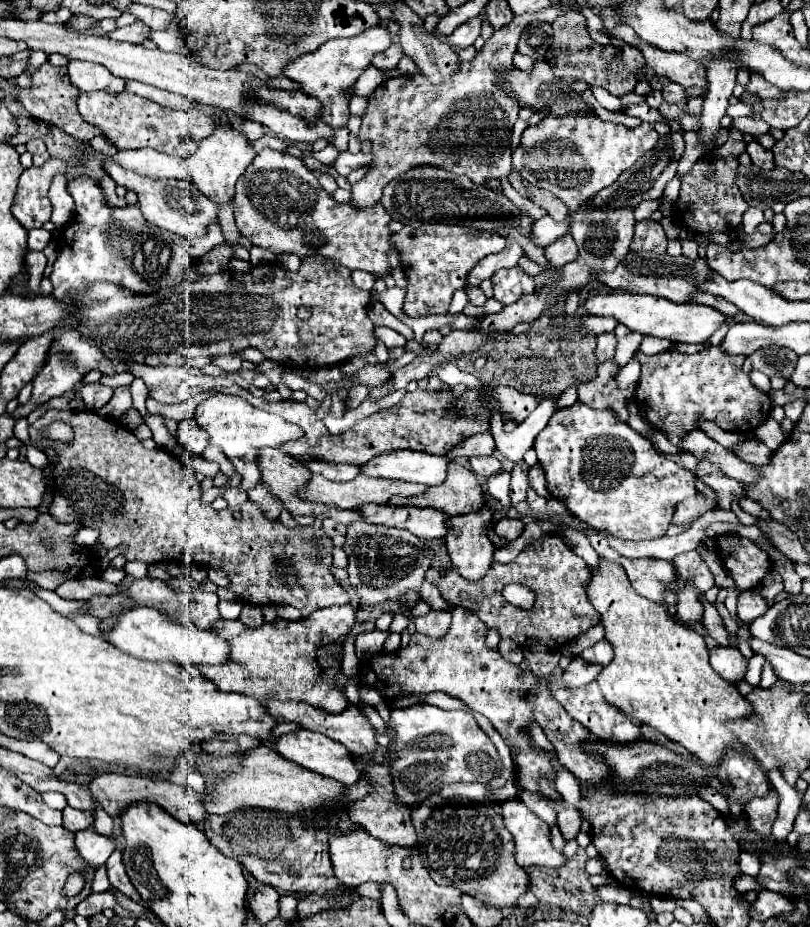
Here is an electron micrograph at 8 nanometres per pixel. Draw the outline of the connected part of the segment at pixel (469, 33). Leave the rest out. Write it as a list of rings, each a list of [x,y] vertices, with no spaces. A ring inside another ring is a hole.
[[[481,16],[477,18],[471,18],[467,20],[465,24],[461,24],[449,38],[447,38],[447,44],[449,46],[457,46],[457,48],[467,48],[467,46],[473,46],[473,42],[477,40],[481,32]]]

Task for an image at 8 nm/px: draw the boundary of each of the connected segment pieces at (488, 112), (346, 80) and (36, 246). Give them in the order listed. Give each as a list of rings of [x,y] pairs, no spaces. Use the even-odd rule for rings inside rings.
[[[554,4],[537,14],[515,16],[507,26],[495,30],[473,62],[461,62],[457,74],[439,86],[431,84],[423,74],[389,78],[377,86],[367,98],[359,130],[361,140],[373,142],[375,160],[369,174],[351,186],[351,202],[355,206],[379,202],[389,180],[423,164],[465,174],[479,184],[489,178],[507,178],[511,172],[511,132],[519,108],[501,90],[501,78],[513,66],[521,32],[539,22],[552,24],[563,13],[562,6]]]
[[[375,26],[375,28],[369,28],[363,34],[353,36],[353,38],[329,40],[319,50],[299,56],[295,60],[289,60],[287,68],[283,70],[283,76],[299,82],[301,90],[305,90],[305,94],[309,94],[321,102],[321,118],[335,130],[337,138],[341,140],[341,152],[347,150],[347,138],[349,138],[349,130],[347,130],[349,88],[355,84],[355,80],[369,66],[373,54],[383,52],[389,46],[391,46],[391,34],[387,32],[387,28]]]
[[[45,228],[29,230],[29,248],[31,250],[43,250],[49,244],[49,238],[51,238],[51,234]]]

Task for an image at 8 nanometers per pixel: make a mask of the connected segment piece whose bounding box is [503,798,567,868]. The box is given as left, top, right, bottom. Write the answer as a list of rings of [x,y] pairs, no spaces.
[[[509,798],[505,802],[503,820],[507,830],[513,834],[517,846],[517,864],[523,868],[547,866],[561,868],[567,858],[551,846],[549,826],[537,818],[519,798]]]

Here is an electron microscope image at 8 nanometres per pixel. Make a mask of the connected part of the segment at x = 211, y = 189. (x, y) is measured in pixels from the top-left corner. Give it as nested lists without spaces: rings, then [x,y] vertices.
[[[217,126],[213,136],[199,142],[197,152],[187,162],[189,162],[189,172],[193,176],[193,184],[197,186],[197,190],[205,194],[207,198],[211,198],[211,202],[215,204],[227,204],[235,196],[237,178],[245,172],[245,168],[249,166],[249,162],[253,162],[253,158],[255,158],[255,152],[253,148],[249,148],[249,140],[241,132],[223,130]]]

